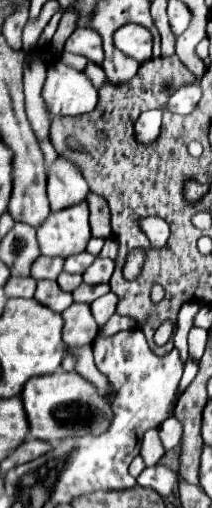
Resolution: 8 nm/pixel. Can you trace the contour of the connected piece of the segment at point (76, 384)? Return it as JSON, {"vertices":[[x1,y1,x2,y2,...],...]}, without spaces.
{"vertices":[[57,370,53,374,35,376,23,386,21,398,29,422,29,434,49,444,67,436,101,434,107,428,107,422,111,422,111,412,103,406,103,398,97,388,77,372]]}

